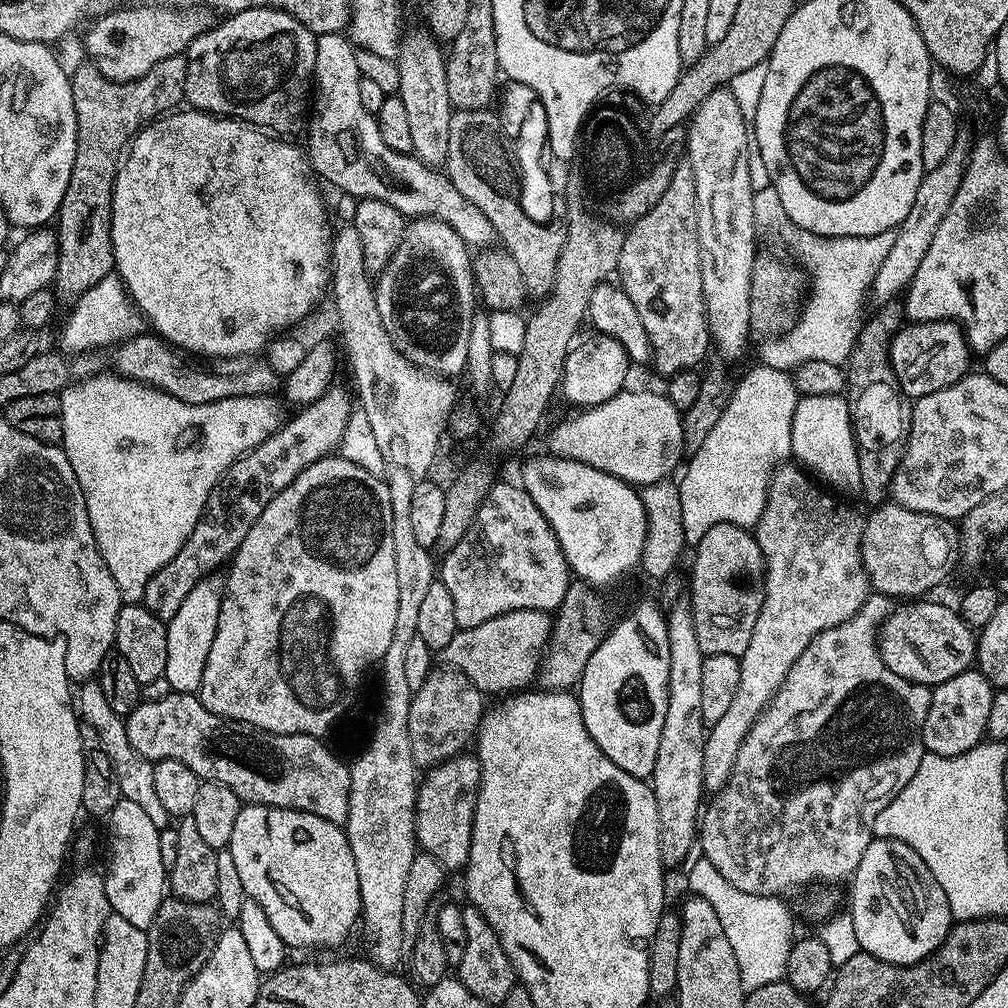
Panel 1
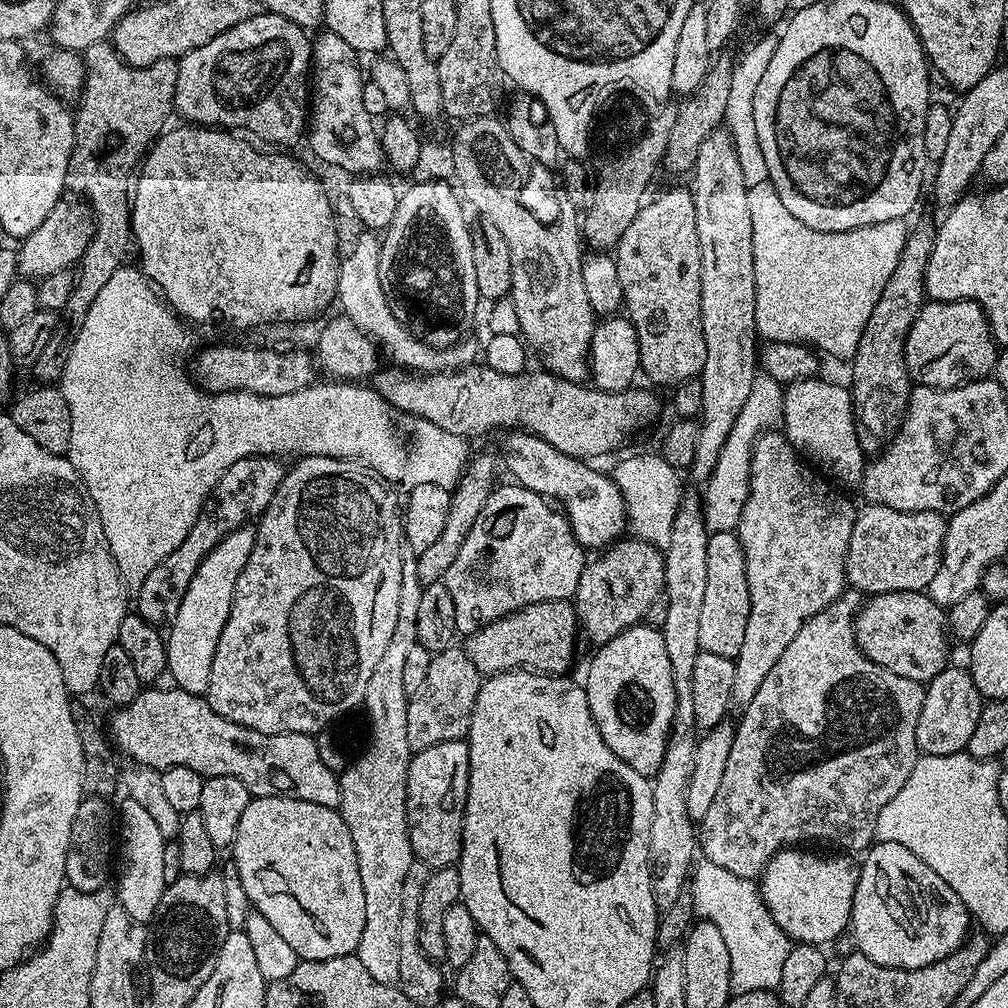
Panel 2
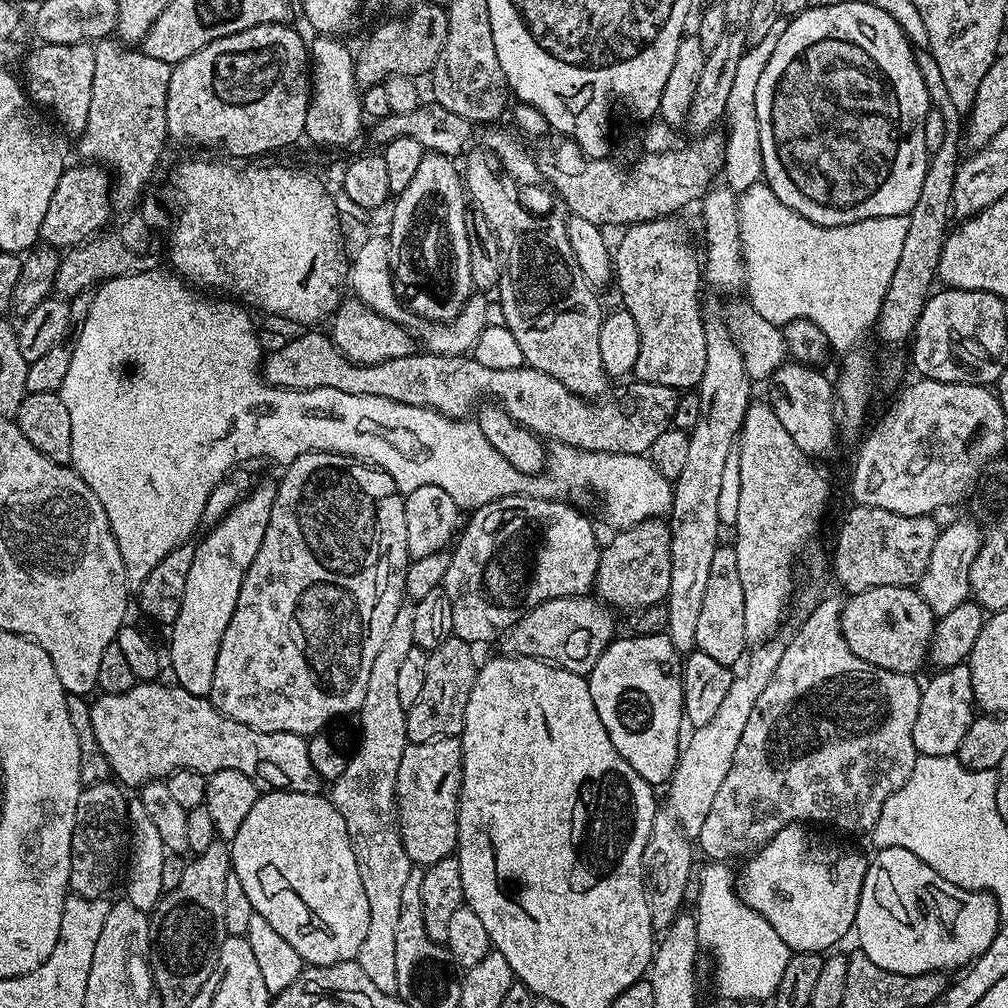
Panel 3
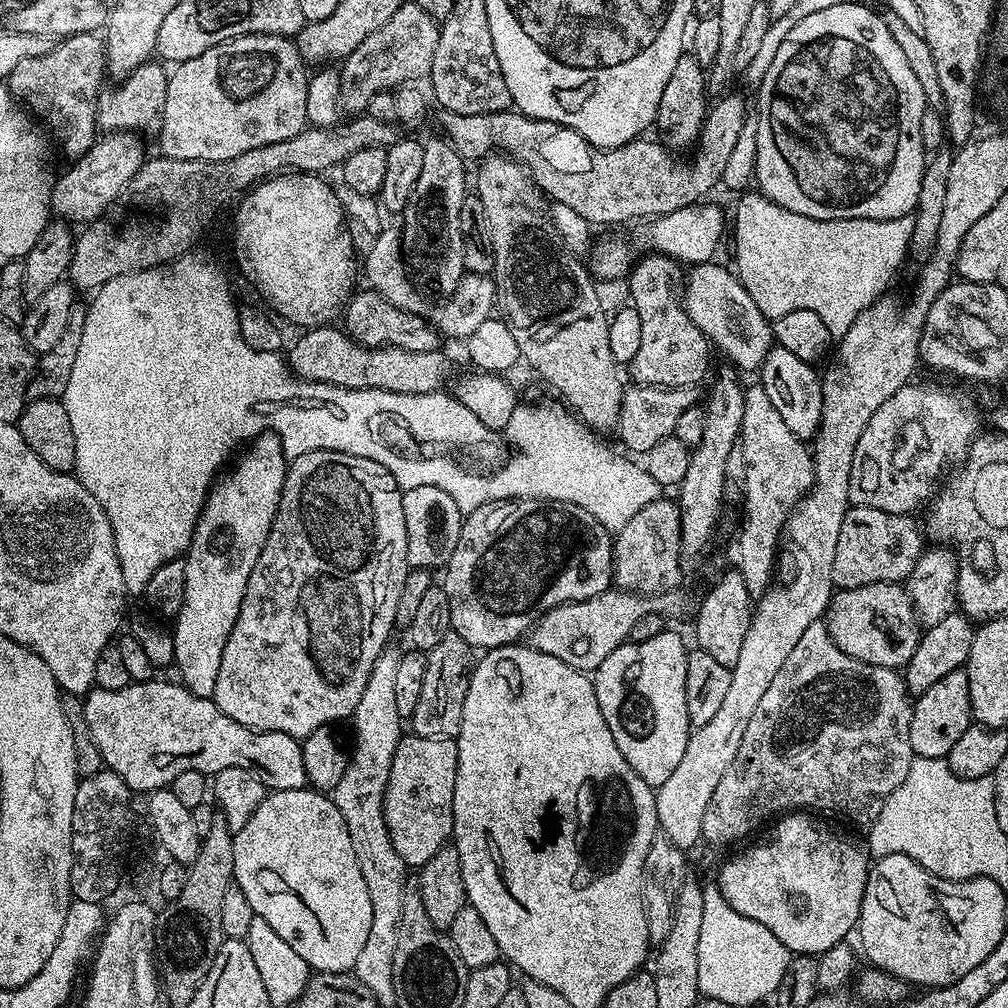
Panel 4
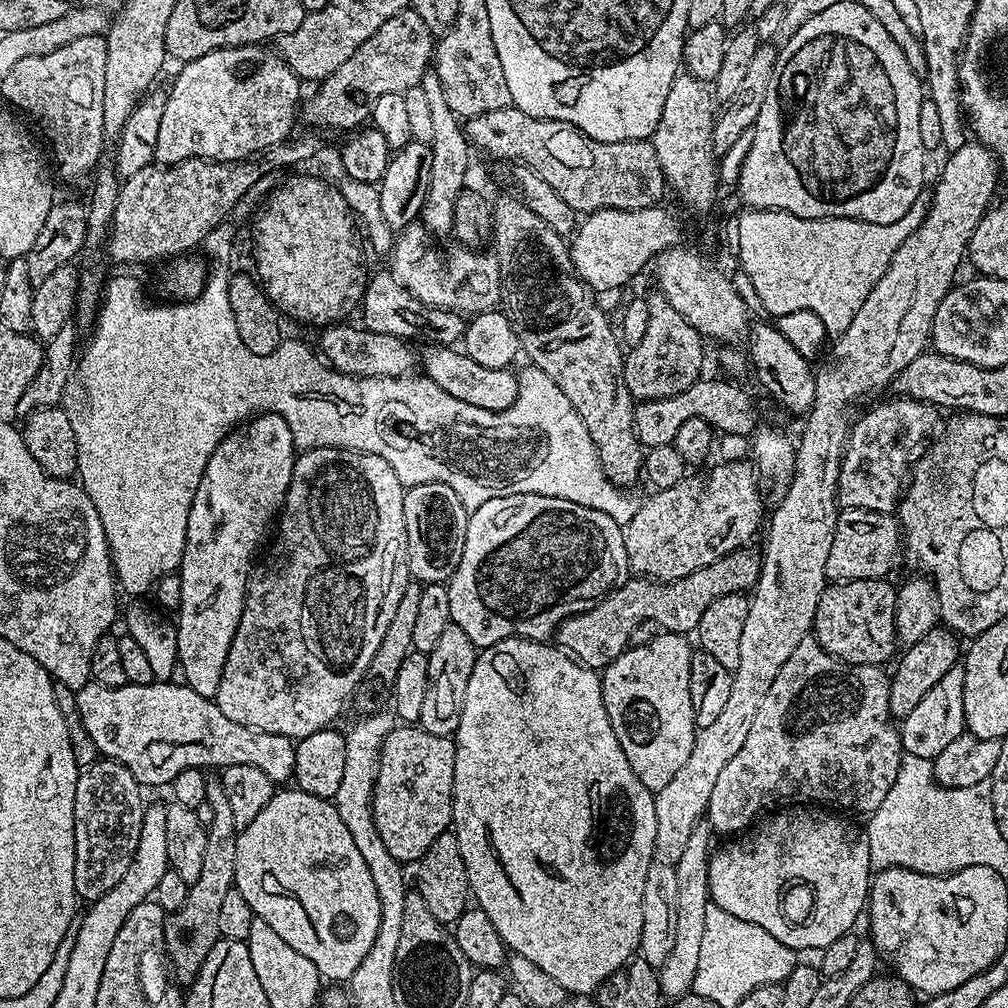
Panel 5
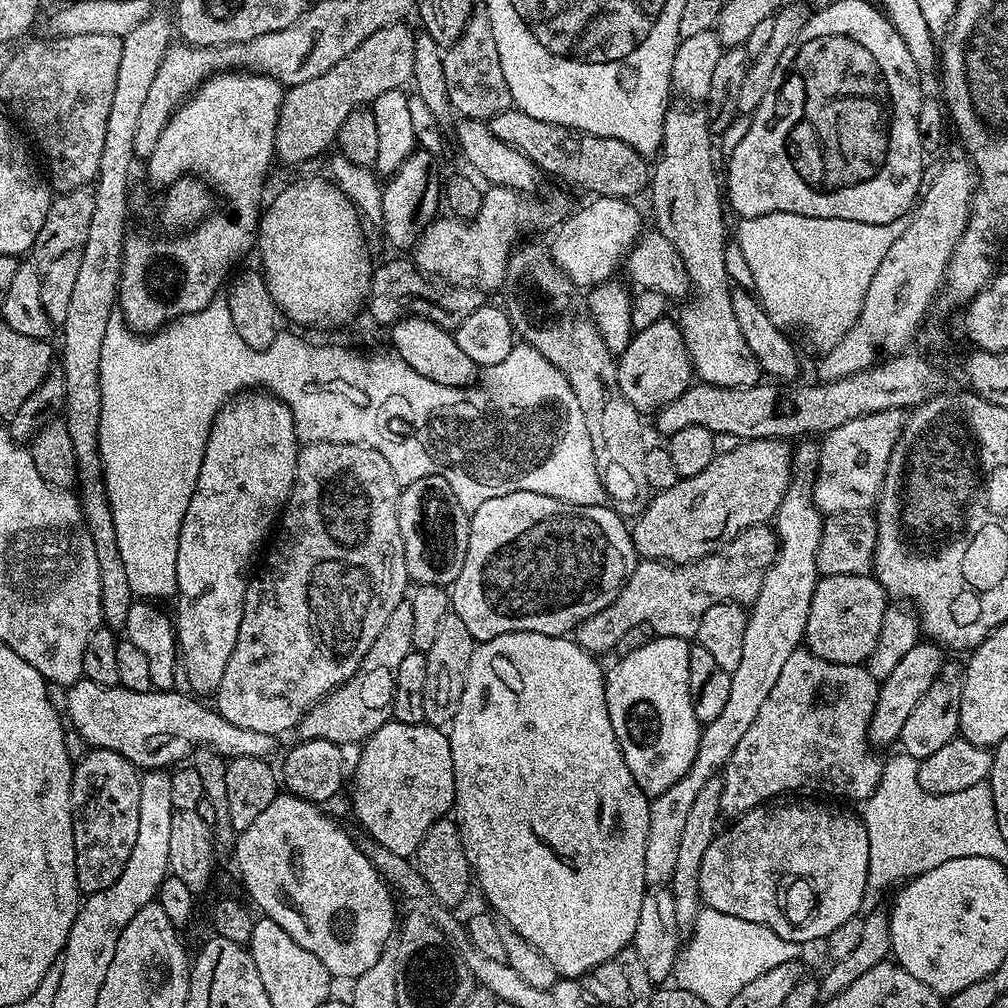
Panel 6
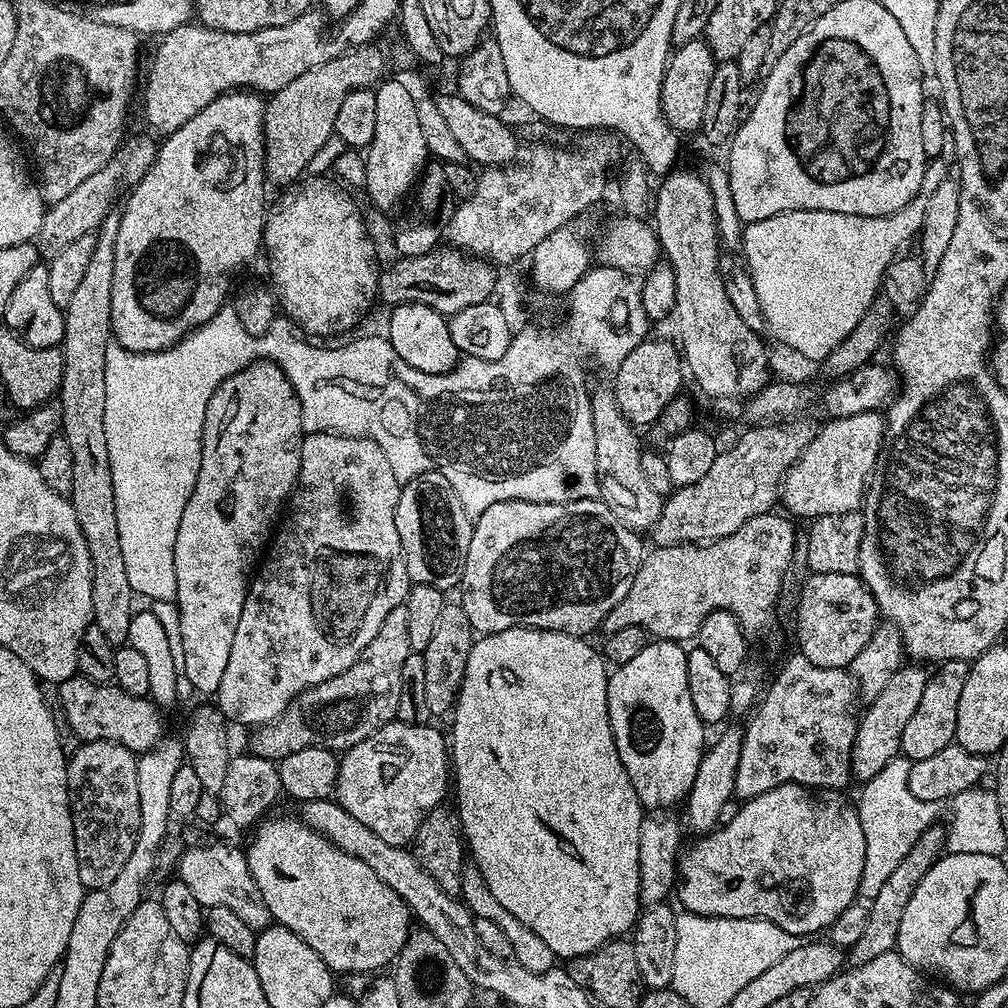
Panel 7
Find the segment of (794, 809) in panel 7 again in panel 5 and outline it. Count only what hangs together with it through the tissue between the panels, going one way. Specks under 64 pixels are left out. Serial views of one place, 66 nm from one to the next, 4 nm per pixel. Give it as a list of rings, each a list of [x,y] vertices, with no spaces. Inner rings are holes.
[[[804,807],[808,808],[792,808],[789,810],[789,812],[780,812],[777,814],[777,816],[770,817],[769,820],[765,822],[765,824],[757,823],[755,826],[747,829],[747,831],[745,831],[739,838],[729,839],[732,840],[729,842],[729,844],[724,844],[721,846],[721,848],[719,845],[719,847],[717,847],[715,851],[713,851],[711,855],[709,855],[708,865],[710,866],[710,894],[712,895],[711,903],[717,904],[717,906],[722,910],[726,910],[726,914],[734,914],[734,918],[742,918],[742,922],[754,922],[758,926],[762,926],[762,930],[766,930],[771,936],[778,938],[778,942],[780,944],[790,946],[791,948],[793,948],[793,950],[801,950],[800,948],[816,948],[816,950],[823,950],[826,946],[830,946],[830,942],[834,942],[834,938],[842,938],[843,936],[849,935],[849,933],[853,931],[852,927],[855,926],[856,919],[858,919],[859,916],[862,916],[862,913],[865,911],[866,905],[868,903],[868,889],[870,887],[870,881],[874,875],[874,869],[872,866],[872,859],[870,858],[870,846],[868,845],[868,837],[862,831],[861,825],[859,828],[858,825],[851,824],[850,821],[843,820],[843,818],[840,816],[835,816],[835,814],[840,814],[837,814],[832,810],[824,810],[828,812],[815,812],[815,810],[812,809],[815,807]]]

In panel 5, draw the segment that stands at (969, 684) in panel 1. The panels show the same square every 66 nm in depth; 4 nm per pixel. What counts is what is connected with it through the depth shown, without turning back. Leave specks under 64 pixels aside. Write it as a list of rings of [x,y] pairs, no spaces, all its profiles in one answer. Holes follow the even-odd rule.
[[[957,662],[953,668],[946,670],[946,674],[934,686],[930,686],[930,691],[899,721],[900,741],[905,753],[918,758],[935,760],[954,738],[958,738],[966,731],[964,727],[964,711],[962,710],[962,694],[966,687],[966,670],[963,663]]]

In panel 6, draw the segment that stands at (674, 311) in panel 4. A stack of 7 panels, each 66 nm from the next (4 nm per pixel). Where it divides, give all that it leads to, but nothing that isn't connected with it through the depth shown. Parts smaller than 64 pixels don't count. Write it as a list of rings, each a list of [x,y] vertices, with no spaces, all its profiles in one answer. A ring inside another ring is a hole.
[[[663,318],[637,331],[616,360],[618,386],[642,414],[655,414],[678,398],[694,382],[692,359],[675,319]]]

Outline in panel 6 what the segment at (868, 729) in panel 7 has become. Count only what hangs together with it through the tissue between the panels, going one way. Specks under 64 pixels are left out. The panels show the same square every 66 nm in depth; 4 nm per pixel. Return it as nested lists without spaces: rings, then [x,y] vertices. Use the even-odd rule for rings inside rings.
[[[919,642],[899,659],[898,666],[891,671],[889,677],[879,681],[880,694],[874,706],[874,714],[870,718],[870,730],[868,731],[868,739],[873,745],[895,745],[899,741],[902,726],[906,726],[906,718],[910,718],[914,706],[918,706],[922,694],[930,690],[934,678],[938,678],[938,670],[942,670],[945,662],[946,652],[941,645],[935,642]]]

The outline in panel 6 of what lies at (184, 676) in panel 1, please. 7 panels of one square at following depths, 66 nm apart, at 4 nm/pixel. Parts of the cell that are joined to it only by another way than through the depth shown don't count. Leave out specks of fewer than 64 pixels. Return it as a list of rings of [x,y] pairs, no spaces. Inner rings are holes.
[[[249,390],[233,396],[214,418],[202,458],[202,470],[198,470],[198,482],[194,486],[190,506],[186,506],[186,518],[182,518],[174,597],[174,627],[182,676],[188,679],[189,686],[193,688],[189,689],[197,697],[208,698],[218,690],[222,673],[226,671],[226,662],[230,662],[230,654],[234,654],[238,626],[242,622],[244,595],[250,579],[248,567],[260,543],[269,539],[292,493],[297,451],[294,418],[286,405],[270,392]]]

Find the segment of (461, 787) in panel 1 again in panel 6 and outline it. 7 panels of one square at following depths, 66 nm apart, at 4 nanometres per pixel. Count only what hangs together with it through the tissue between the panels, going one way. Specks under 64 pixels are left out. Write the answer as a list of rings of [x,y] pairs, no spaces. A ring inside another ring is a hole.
[[[393,718],[363,741],[360,750],[360,757],[356,760],[356,773],[353,776],[351,773],[350,776],[352,810],[357,820],[372,835],[369,837],[390,850],[390,854],[415,857],[422,838],[426,838],[426,830],[430,830],[434,822],[445,819],[454,808],[454,758],[450,754],[448,732],[435,724],[403,724]]]

